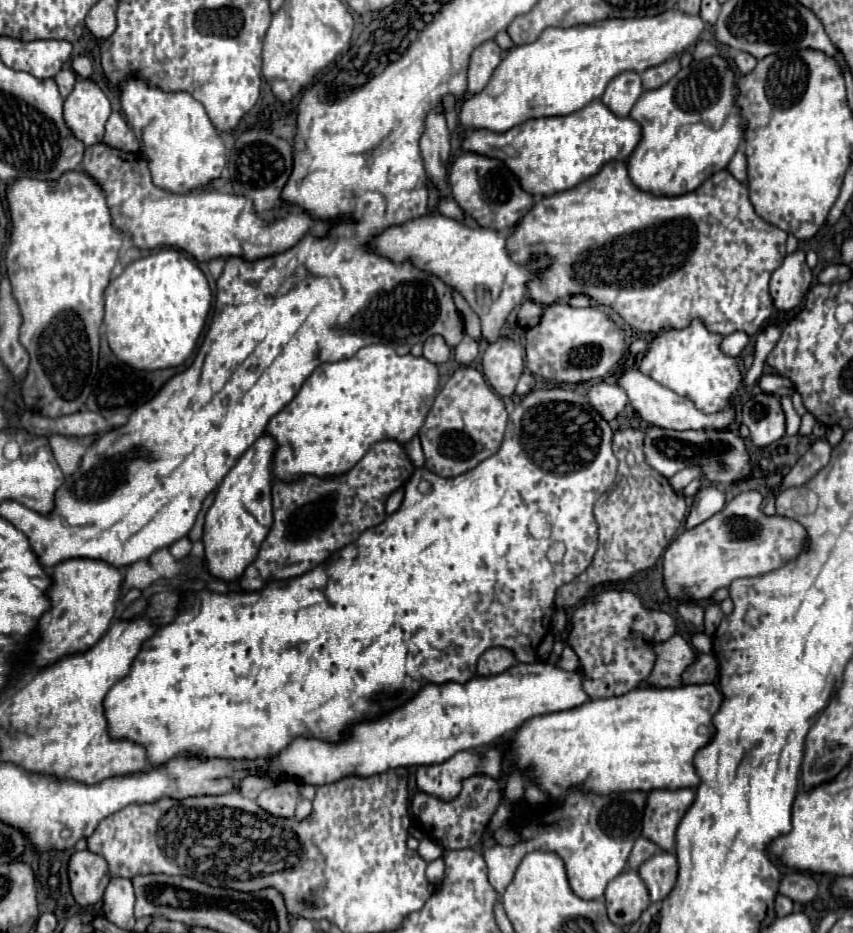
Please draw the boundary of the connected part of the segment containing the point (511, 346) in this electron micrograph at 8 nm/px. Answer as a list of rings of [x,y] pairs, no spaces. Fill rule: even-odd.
[[[502,336],[490,344],[482,358],[484,376],[500,396],[512,396],[516,382],[524,370],[524,348]]]

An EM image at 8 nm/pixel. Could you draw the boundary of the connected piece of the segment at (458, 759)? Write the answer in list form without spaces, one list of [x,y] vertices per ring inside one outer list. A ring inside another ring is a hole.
[[[492,744],[484,752],[458,752],[438,766],[420,766],[416,770],[416,784],[422,792],[452,800],[460,792],[460,782],[472,774],[488,774],[500,778],[502,754]]]

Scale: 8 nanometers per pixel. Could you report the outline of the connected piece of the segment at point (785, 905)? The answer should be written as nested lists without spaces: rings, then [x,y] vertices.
[[[782,894],[776,896],[776,914],[778,916],[788,916],[794,910],[794,902]]]

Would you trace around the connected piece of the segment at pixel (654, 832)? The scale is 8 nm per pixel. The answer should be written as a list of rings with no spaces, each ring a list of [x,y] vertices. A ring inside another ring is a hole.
[[[692,788],[680,790],[652,790],[646,800],[642,834],[654,840],[660,848],[668,852],[674,850],[674,836],[678,822],[692,806],[696,792]]]

